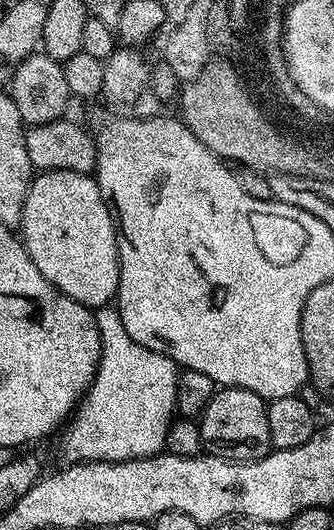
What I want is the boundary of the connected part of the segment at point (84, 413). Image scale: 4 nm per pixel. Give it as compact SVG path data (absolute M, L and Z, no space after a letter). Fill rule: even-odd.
M106 305L96 312L95 318L97 320L97 329L99 337L101 338L101 360L97 366L97 376L93 378L93 384L89 386L88 391L85 392L84 399L81 400L79 406L76 408L75 414L72 416L71 422L68 424L69 432L65 435L65 455L70 464L75 463L122 463L128 459L149 459L152 455L159 455L165 451L165 442L167 441L167 433L169 427L175 418L175 385L177 384L177 377L179 368L172 359L167 358L166 355L159 355L154 351L147 349L131 341L131 337L127 333L127 329L123 329L123 321L121 314L112 306Z

